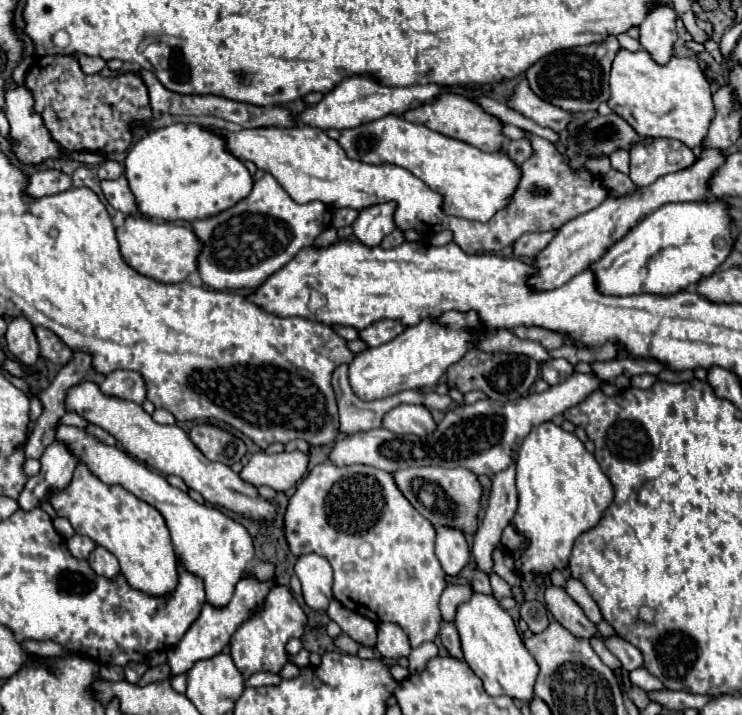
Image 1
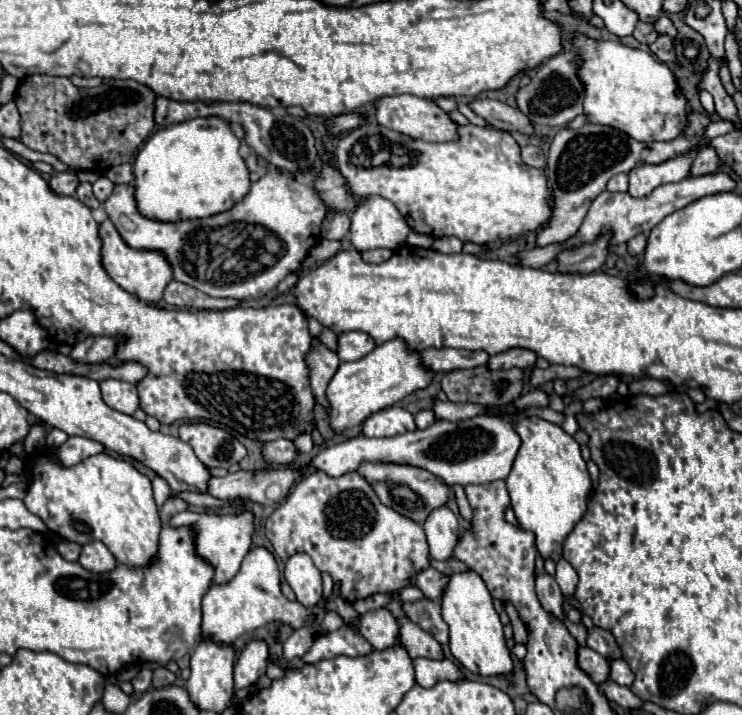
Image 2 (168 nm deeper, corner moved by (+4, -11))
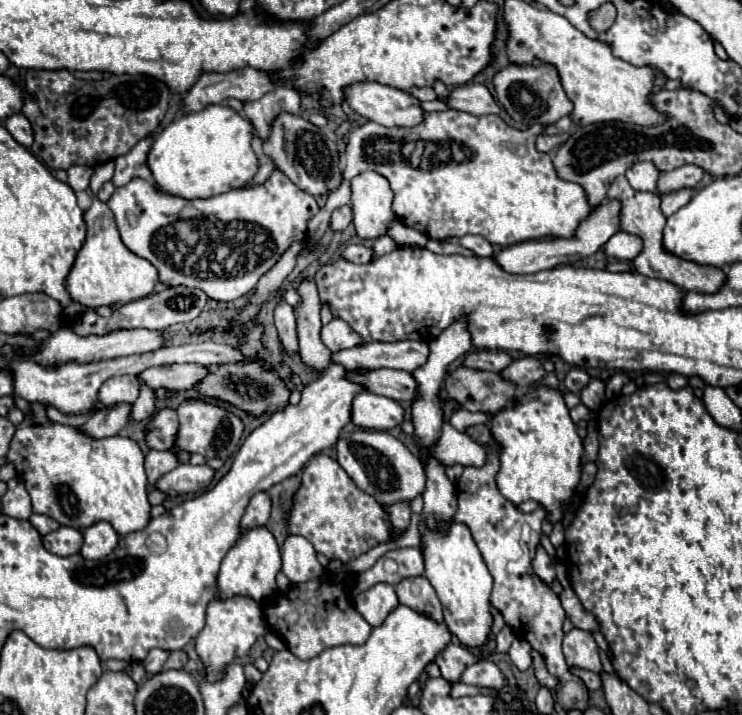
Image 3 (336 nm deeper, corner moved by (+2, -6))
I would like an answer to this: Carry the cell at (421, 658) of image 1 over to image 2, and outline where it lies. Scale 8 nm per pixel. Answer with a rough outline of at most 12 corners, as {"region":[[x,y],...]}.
{"region":[[414,660],[416,682],[424,688],[440,680],[462,680],[452,660]]}

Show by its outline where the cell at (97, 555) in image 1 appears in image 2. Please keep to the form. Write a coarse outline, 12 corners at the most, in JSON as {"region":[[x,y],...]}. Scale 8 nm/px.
{"region":[[98,540],[82,546],[78,562],[90,572],[110,572],[116,558]]}

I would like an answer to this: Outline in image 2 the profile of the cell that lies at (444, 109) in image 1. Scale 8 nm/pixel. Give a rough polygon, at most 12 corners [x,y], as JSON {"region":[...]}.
{"region":[[382,96],[376,122],[428,142],[456,138],[432,100]]}

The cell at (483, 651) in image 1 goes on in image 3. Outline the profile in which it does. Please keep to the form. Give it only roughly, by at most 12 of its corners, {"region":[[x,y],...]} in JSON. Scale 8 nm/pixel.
{"region":[[466,525],[426,529],[424,577],[464,647],[486,649],[492,575]]}

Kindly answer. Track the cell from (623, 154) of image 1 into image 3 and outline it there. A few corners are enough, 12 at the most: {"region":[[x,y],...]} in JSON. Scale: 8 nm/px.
{"region":[[620,175],[608,197],[622,201],[622,231],[642,239],[638,273],[684,291],[716,293],[726,275],[662,247],[658,195]]}

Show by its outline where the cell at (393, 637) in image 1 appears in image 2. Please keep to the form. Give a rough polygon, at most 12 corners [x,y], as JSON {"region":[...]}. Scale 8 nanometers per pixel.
{"region":[[388,608],[358,618],[360,634],[384,650],[398,642],[398,620]]}

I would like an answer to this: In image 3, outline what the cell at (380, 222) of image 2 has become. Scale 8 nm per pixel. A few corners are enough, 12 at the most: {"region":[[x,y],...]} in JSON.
{"region":[[378,173],[352,181],[360,239],[386,235],[398,217],[392,191]]}

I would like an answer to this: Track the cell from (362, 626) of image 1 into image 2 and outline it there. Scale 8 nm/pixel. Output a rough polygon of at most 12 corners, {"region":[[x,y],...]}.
{"region":[[252,546],[238,574],[202,600],[202,636],[234,642],[268,622],[322,622],[280,592],[272,552]]}

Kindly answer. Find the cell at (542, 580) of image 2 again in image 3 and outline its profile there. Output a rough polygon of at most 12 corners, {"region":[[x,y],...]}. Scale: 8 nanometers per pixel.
{"region":[[538,547],[532,567],[546,585],[554,583],[556,571],[548,553]]}

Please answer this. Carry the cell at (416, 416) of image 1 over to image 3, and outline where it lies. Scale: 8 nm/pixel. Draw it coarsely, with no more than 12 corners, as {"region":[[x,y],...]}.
{"region":[[362,391],[352,403],[360,429],[390,431],[404,421],[394,399]]}

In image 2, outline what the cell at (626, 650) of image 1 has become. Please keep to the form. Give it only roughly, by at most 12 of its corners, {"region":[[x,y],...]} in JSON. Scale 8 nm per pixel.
{"region":[[590,628],[586,644],[604,658],[620,656],[616,640],[602,628]]}

